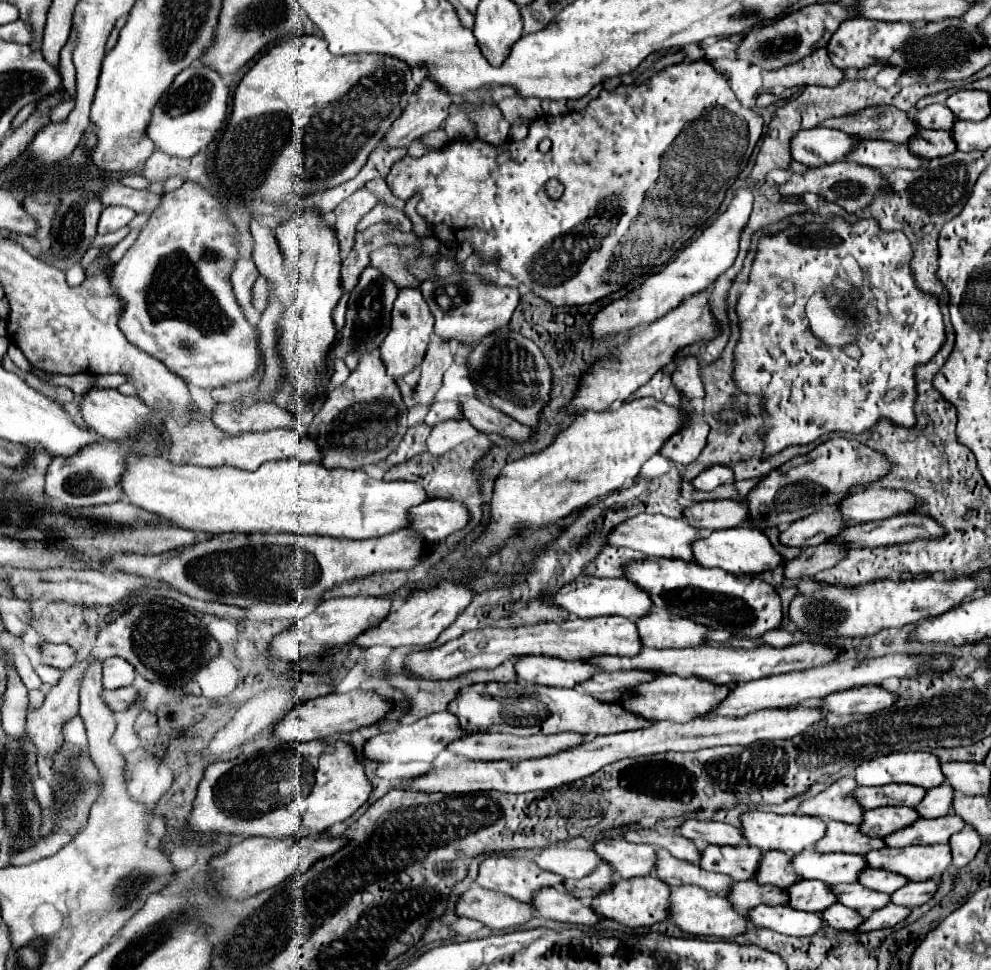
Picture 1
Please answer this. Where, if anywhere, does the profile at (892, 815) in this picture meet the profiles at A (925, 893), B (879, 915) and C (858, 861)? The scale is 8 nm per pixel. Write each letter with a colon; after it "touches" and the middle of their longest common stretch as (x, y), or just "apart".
A: apart
B: apart
C: apart

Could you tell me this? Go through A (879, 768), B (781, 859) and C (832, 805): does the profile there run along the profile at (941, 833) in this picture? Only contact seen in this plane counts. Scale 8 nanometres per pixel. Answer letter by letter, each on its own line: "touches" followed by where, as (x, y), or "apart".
A: apart
B: apart
C: apart

